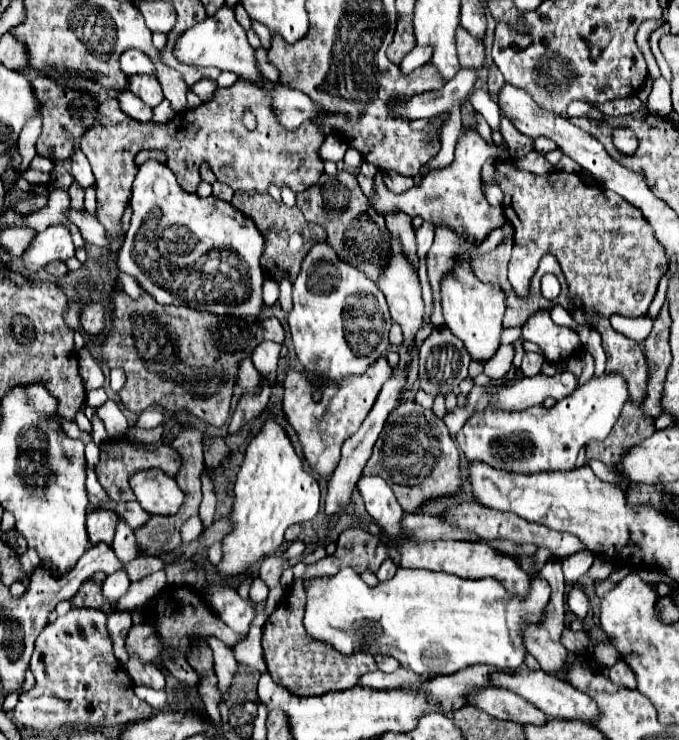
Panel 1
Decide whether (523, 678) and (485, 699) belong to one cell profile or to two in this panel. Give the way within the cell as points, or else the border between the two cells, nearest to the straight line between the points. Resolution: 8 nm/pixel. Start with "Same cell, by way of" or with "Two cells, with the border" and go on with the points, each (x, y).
Two cells, with the border (494, 687), (506, 688), (522, 696), (525, 700), (539, 708), (541, 712), (544, 712), (548, 719)

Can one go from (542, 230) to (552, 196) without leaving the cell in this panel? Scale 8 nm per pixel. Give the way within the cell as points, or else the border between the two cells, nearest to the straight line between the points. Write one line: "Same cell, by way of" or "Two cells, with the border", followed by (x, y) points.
Same cell, by way of (551, 225)

